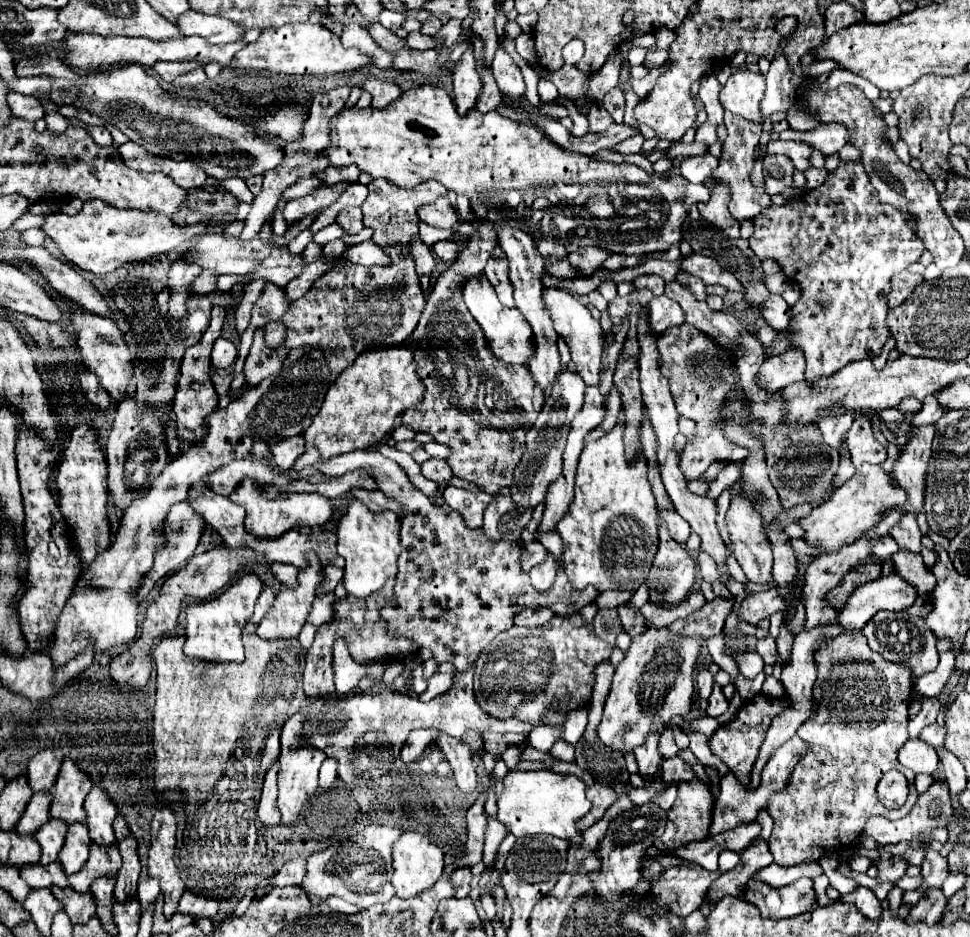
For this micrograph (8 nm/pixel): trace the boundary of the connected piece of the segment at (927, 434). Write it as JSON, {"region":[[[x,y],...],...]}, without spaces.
{"region":[[[934,425],[912,427],[910,441],[902,447],[902,455],[896,459],[892,473],[896,473],[898,485],[906,491],[908,499],[902,505],[904,513],[918,515],[924,509],[926,493],[926,469],[932,457],[932,439],[936,435]]]}

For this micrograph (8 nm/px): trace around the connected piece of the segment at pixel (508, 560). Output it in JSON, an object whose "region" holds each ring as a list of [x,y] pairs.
{"region":[[[378,451],[346,453],[344,457],[336,457],[336,461],[324,461],[324,465],[306,467],[300,473],[290,471],[290,479],[308,477],[316,471],[338,477],[356,467],[370,473],[378,489],[386,497],[400,501],[406,509],[400,529],[402,553],[398,557],[394,595],[380,611],[380,619],[386,621],[386,633],[390,637],[414,641],[420,651],[428,649],[436,663],[448,661],[464,671],[476,661],[484,645],[512,627],[514,613],[524,607],[550,607],[556,615],[572,615],[596,599],[598,593],[594,587],[578,591],[568,585],[564,571],[556,575],[548,591],[536,591],[530,585],[530,577],[520,569],[520,543],[500,541],[500,545],[492,545],[486,541],[482,529],[468,529],[462,517],[448,509],[448,505],[432,505],[430,499],[408,481],[400,465],[382,457]]]}

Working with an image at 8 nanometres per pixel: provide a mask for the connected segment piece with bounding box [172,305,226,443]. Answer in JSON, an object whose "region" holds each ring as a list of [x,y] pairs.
{"region":[[[212,305],[212,319],[208,329],[204,331],[204,335],[200,337],[200,341],[196,345],[192,345],[190,349],[186,349],[184,359],[180,363],[180,377],[178,377],[178,391],[174,395],[174,405],[172,411],[176,415],[176,425],[178,425],[178,437],[186,443],[198,443],[208,435],[208,425],[204,423],[206,417],[216,409],[218,405],[218,395],[212,387],[212,381],[208,377],[210,371],[210,351],[212,351],[212,343],[220,337],[222,331],[222,323],[226,317],[226,307],[224,305]]]}

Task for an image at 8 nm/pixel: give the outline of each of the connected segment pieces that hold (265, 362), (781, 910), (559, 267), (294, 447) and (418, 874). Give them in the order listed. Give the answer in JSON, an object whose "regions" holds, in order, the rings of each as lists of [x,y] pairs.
{"regions":[[[[258,327],[254,331],[254,343],[244,361],[244,379],[248,387],[256,387],[262,379],[280,373],[282,358],[278,353],[264,353],[266,329]]],[[[802,877],[796,883],[784,887],[772,887],[762,881],[748,881],[746,899],[754,903],[764,917],[784,919],[808,911],[816,901],[816,893],[812,889],[812,879],[808,877]]],[[[564,259],[564,261],[558,261],[558,263],[554,263],[554,265],[546,265],[544,267],[548,273],[552,273],[552,275],[556,275],[556,277],[574,277],[576,275],[576,271],[568,265],[568,261]]],[[[296,435],[296,437],[282,439],[278,443],[268,445],[268,451],[278,467],[292,467],[292,461],[296,461],[300,453],[304,453],[304,437]]],[[[406,831],[402,833],[396,847],[392,849],[392,867],[394,867],[392,885],[396,889],[396,897],[402,897],[402,899],[418,897],[424,891],[432,889],[434,883],[440,879],[444,871],[444,853],[428,837],[414,833],[414,831]]]]}

